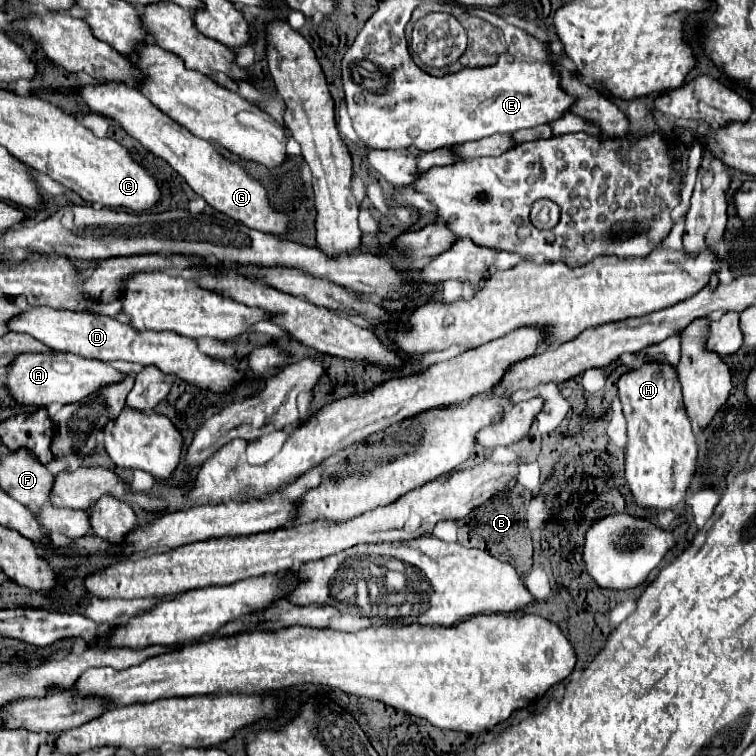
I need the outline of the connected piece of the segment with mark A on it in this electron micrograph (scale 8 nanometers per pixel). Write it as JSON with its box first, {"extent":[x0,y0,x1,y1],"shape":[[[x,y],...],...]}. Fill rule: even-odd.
{"extent":[7,354,123,406],"shape":[[[19,354],[15,362],[9,366],[9,382],[7,388],[11,390],[11,396],[27,406],[49,406],[53,402],[59,404],[71,404],[79,402],[85,396],[97,392],[99,388],[111,386],[115,382],[123,382],[123,372],[115,370],[107,362],[91,360],[91,358],[79,358],[75,354]]]}

